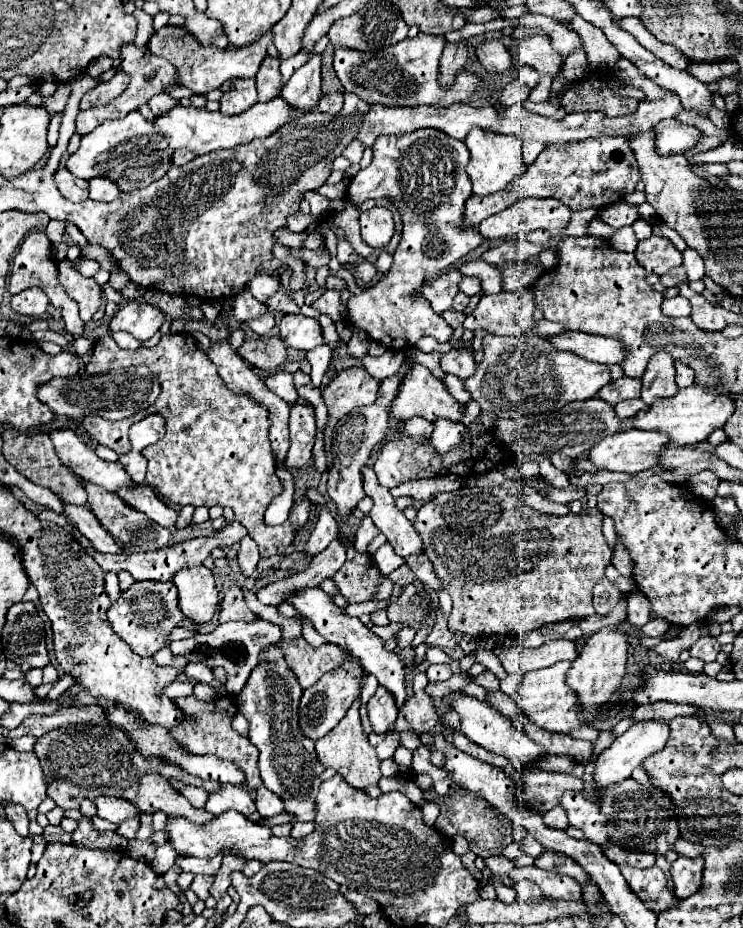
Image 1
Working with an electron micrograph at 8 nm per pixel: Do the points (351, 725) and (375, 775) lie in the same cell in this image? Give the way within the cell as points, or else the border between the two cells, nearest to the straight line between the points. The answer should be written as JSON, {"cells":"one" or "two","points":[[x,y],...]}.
{"cells":"one","points":[[357,753]]}

